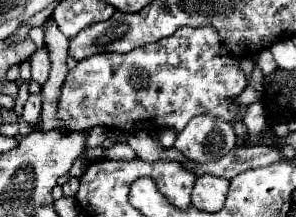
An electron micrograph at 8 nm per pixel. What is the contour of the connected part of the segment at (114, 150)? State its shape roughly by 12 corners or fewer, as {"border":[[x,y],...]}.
{"border":[[127,143],[103,149],[105,159],[129,161],[135,151]]}

